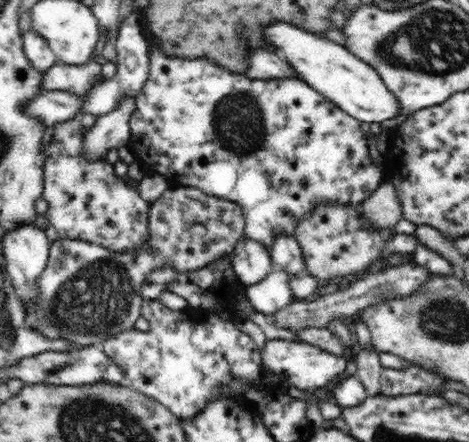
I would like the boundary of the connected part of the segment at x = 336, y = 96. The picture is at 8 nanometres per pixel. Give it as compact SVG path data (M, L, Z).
M273 22L273 26L265 26L263 39L287 60L299 78L349 116L367 124L377 122L381 125L381 122L391 120L399 114L399 101L389 91L379 73L369 63L357 58L347 46L286 22Z

